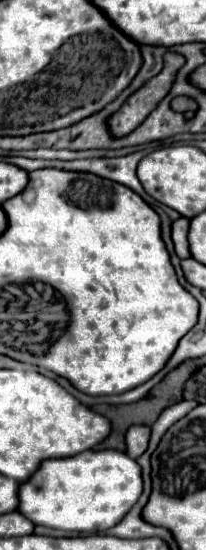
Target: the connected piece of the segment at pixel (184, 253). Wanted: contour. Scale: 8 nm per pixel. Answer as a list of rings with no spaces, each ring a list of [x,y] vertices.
[[[180,217],[178,221],[172,223],[172,241],[174,241],[176,253],[178,253],[180,259],[188,259],[190,257],[190,249],[188,249],[188,229],[190,229],[188,217]]]

